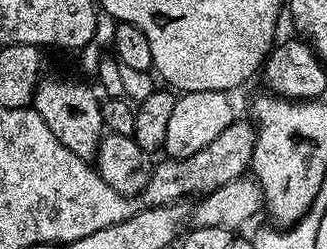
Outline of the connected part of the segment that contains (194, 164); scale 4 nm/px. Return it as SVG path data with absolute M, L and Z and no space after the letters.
M235 122L225 128L206 148L185 158L166 158L158 169L150 172L150 181L144 189L145 203L150 206L170 206L181 196L205 194L224 186L228 182L239 179L242 172L252 164L252 136Z

